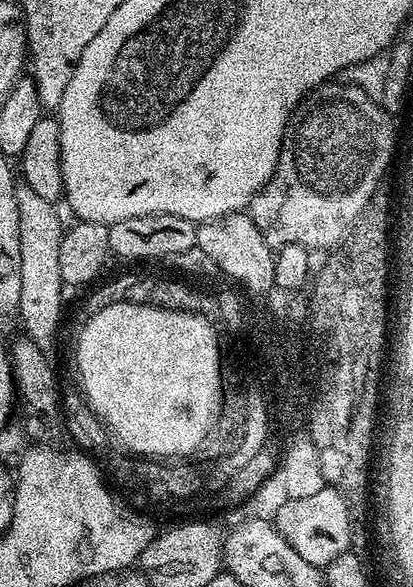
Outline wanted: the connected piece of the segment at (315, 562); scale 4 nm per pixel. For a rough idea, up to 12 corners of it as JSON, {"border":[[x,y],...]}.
{"border":[[347,496],[287,498],[273,523],[314,568],[352,547]]}

